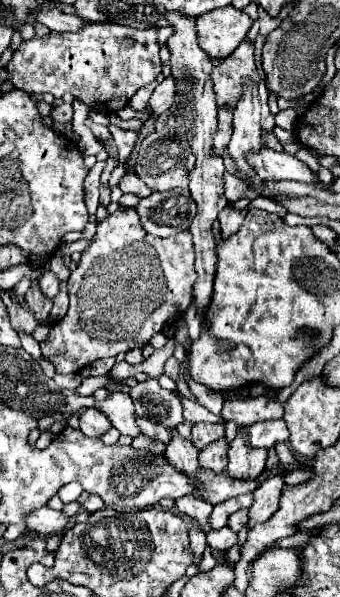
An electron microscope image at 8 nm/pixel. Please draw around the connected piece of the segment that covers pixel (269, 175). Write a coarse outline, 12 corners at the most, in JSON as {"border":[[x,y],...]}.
{"border":[[262,147],[246,157],[262,179],[316,183],[306,163]]}

